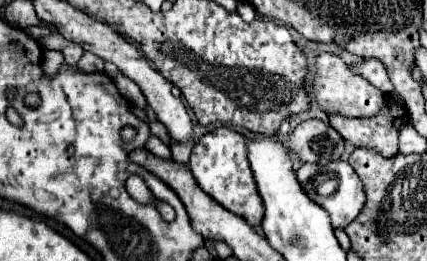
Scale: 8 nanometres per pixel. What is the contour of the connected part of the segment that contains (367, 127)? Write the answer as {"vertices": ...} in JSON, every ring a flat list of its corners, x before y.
{"vertices":[[386,95,386,109,370,121,330,115,330,125,354,147,366,147,378,151,382,157,394,157,398,153,398,131,406,125,408,115,406,109,388,101,390,97]]}

